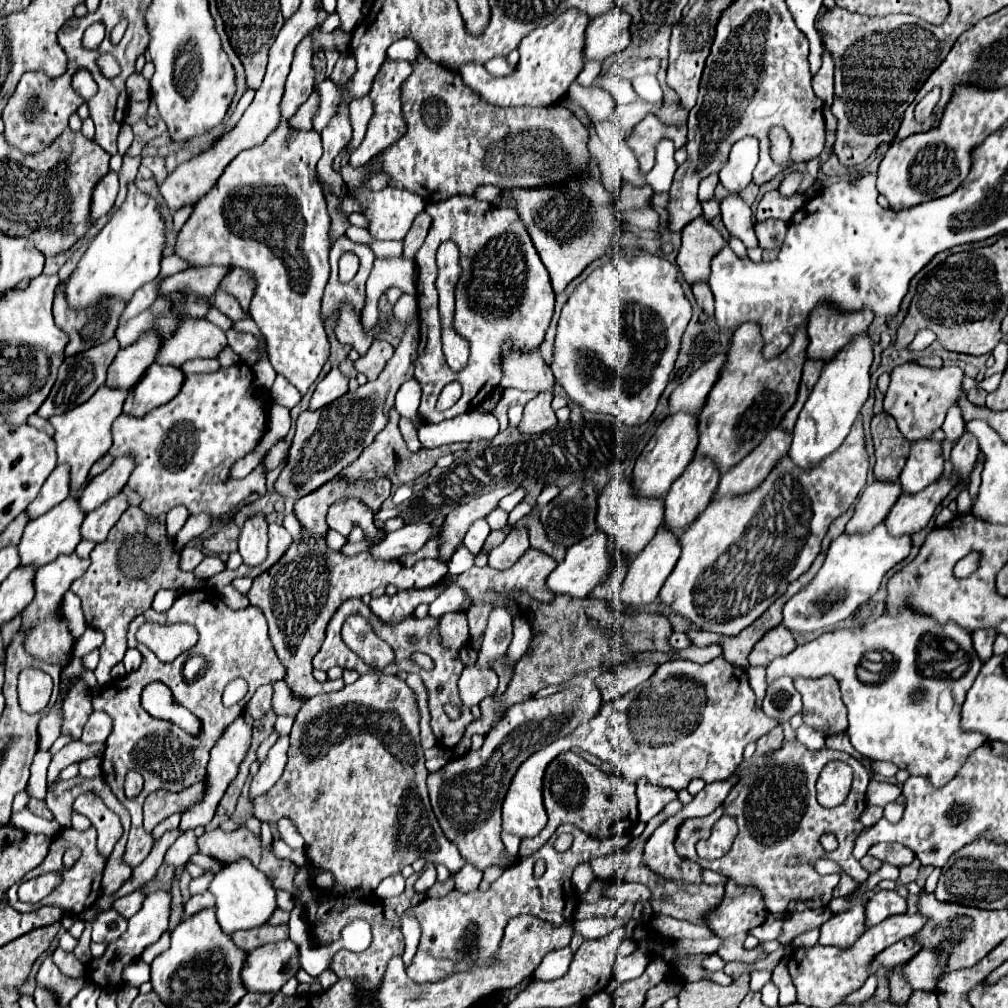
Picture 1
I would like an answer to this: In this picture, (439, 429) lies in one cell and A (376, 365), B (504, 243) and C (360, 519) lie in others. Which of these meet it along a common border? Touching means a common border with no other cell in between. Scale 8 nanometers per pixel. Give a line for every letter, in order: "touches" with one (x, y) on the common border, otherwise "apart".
A: apart
B: touches (453, 417)
C: apart

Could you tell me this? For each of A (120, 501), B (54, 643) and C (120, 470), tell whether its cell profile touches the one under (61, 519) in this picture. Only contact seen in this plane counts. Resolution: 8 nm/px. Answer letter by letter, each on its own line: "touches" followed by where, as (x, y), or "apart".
A: touches (81, 525)
B: touches (55, 558)
C: touches (81, 506)

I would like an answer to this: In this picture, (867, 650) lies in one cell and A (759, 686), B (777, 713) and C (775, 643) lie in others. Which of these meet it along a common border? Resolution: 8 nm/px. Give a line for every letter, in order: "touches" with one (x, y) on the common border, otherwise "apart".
A: touches (766, 675)
B: touches (779, 677)
C: touches (781, 656)

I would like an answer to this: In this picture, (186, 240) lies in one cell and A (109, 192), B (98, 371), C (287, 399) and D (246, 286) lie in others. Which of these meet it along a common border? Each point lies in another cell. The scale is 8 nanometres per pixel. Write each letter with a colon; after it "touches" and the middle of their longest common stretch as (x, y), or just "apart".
A: apart
B: apart
C: touches (290, 383)
D: touches (253, 280)

